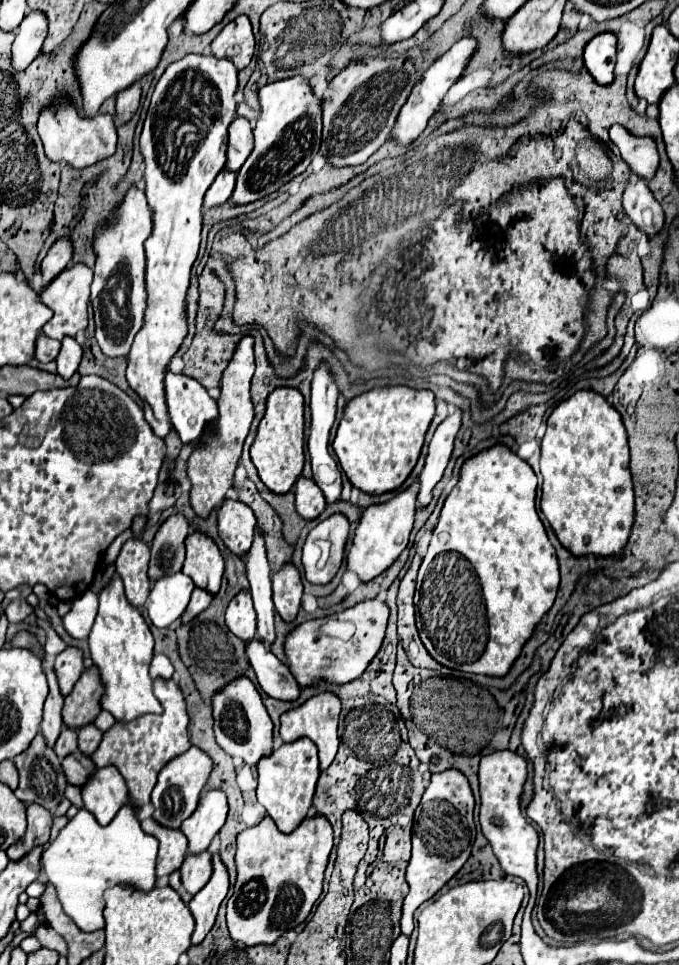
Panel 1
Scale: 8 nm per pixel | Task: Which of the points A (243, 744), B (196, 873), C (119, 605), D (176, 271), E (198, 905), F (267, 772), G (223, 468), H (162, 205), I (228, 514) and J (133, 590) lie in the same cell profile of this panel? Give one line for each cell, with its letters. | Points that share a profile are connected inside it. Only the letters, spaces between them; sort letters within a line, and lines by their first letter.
A
B
C
D H
E
F
G
I
J

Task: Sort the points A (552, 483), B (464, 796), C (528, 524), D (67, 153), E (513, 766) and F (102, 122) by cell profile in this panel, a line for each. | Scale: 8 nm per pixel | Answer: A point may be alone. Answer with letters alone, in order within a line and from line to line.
A
B
C
D F
E

